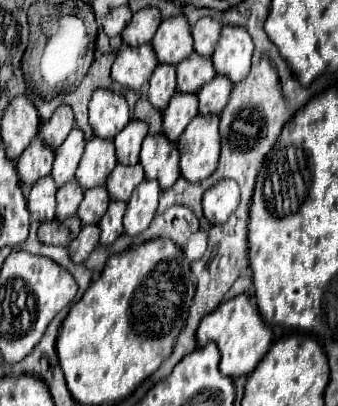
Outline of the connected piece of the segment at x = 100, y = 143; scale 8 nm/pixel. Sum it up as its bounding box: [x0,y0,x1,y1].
[77,137,117,189]

